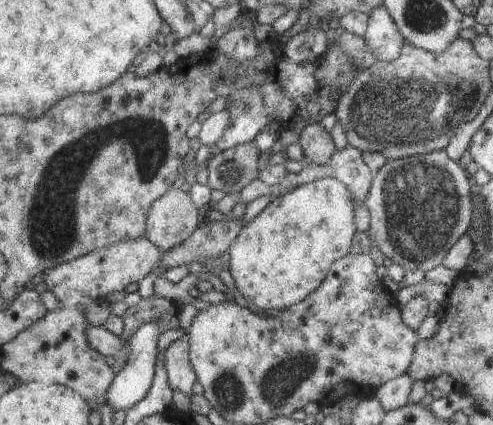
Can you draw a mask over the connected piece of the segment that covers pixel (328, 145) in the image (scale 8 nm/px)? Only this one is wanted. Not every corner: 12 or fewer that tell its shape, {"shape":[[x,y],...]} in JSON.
{"shape":[[320,123],[306,125],[300,146],[306,162],[328,164],[336,152]]}

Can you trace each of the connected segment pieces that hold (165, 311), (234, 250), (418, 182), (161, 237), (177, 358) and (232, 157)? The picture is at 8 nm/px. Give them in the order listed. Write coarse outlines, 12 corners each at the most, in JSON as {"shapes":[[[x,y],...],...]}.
{"shapes":[[[150,297],[122,317],[131,342],[148,322],[162,330],[180,330],[175,298]],[[328,177],[275,198],[228,250],[255,311],[316,290],[357,232]],[[445,150],[388,160],[364,204],[405,271],[471,230],[468,173]],[[183,188],[151,209],[147,238],[175,250],[192,238],[203,215]],[[188,337],[164,352],[173,390],[192,399],[199,377]],[[254,141],[216,154],[208,186],[239,194],[259,177]]]}

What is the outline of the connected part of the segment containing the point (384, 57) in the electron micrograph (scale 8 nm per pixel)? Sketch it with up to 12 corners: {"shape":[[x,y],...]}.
{"shape":[[384,6],[363,38],[376,59],[396,60],[405,42]]}

